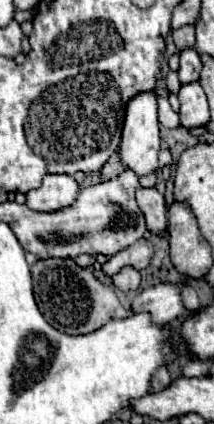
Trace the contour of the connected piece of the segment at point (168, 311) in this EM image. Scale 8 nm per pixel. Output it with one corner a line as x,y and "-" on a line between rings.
156,284
142,290
132,300
132,310
150,312
156,324
174,322
178,316
186,312
180,296
180,284

